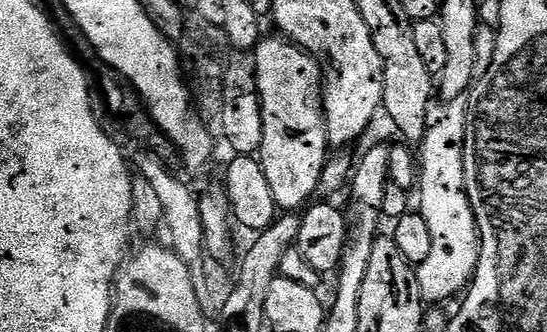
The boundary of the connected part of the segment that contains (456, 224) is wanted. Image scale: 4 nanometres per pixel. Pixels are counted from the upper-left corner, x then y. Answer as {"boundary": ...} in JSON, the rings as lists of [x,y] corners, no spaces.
{"boundary":[[[437,100],[430,105],[427,112],[427,128],[419,144],[419,190],[421,186],[419,212],[423,220],[427,220],[427,228],[431,231],[431,252],[427,252],[427,260],[423,260],[416,267],[419,292],[422,303],[425,304],[441,304],[437,302],[447,301],[452,294],[460,295],[468,287],[473,273],[476,272],[477,261],[481,255],[481,234],[477,231],[475,212],[467,196],[463,172],[466,128],[467,106],[464,101]]]}

